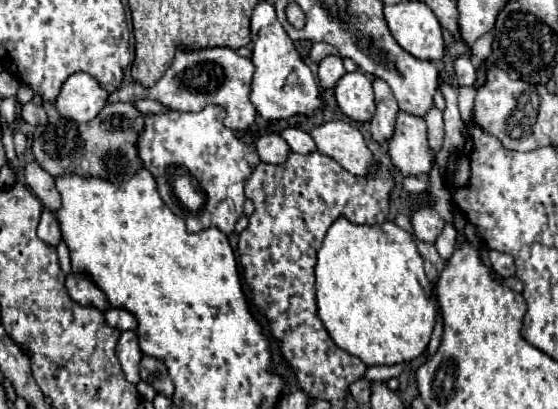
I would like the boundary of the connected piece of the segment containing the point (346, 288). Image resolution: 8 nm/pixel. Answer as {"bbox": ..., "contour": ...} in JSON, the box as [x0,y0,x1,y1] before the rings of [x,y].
{"bbox":[315,218,437,366],"contour":[[[345,218],[335,220],[317,252],[315,276],[317,314],[339,348],[361,358],[367,366],[411,362],[425,352],[433,334],[437,306],[433,300],[433,284],[423,270],[423,258],[413,238],[403,228],[391,222],[383,226],[353,226]]]}

